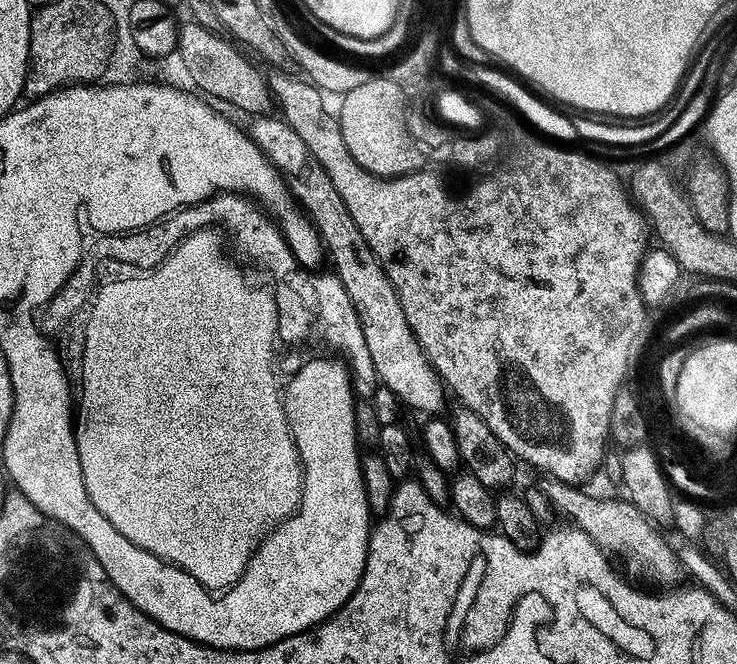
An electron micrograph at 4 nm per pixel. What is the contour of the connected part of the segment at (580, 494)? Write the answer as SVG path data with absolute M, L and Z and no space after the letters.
M541 477L536 486L548 498L550 504L566 516L577 528L580 528L585 536L595 544L609 553L624 552L634 558L646 558L647 564L664 583L661 585L670 586L677 583L679 576L683 575L680 561L674 554L672 548L667 544L661 531L636 509L626 498L616 500L604 500L602 498L591 498L584 492L585 489L577 488L575 485L566 484L552 477Z

